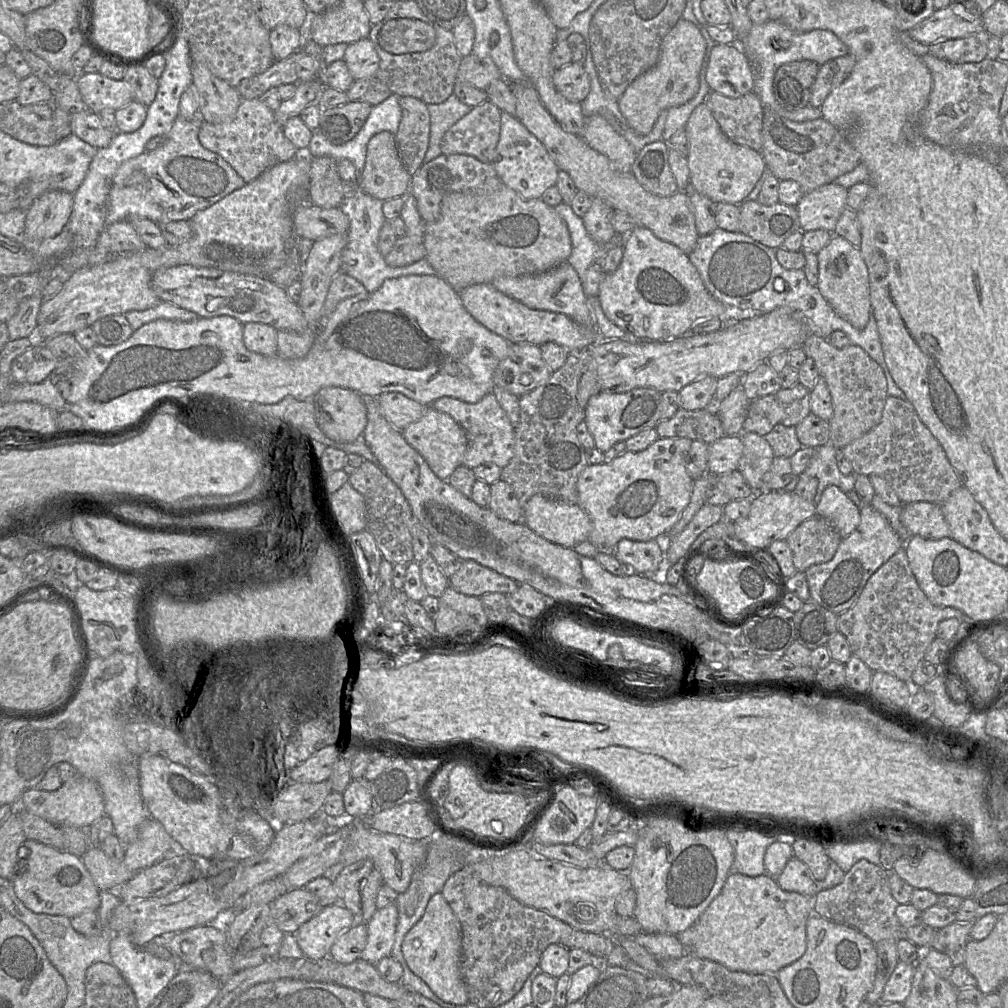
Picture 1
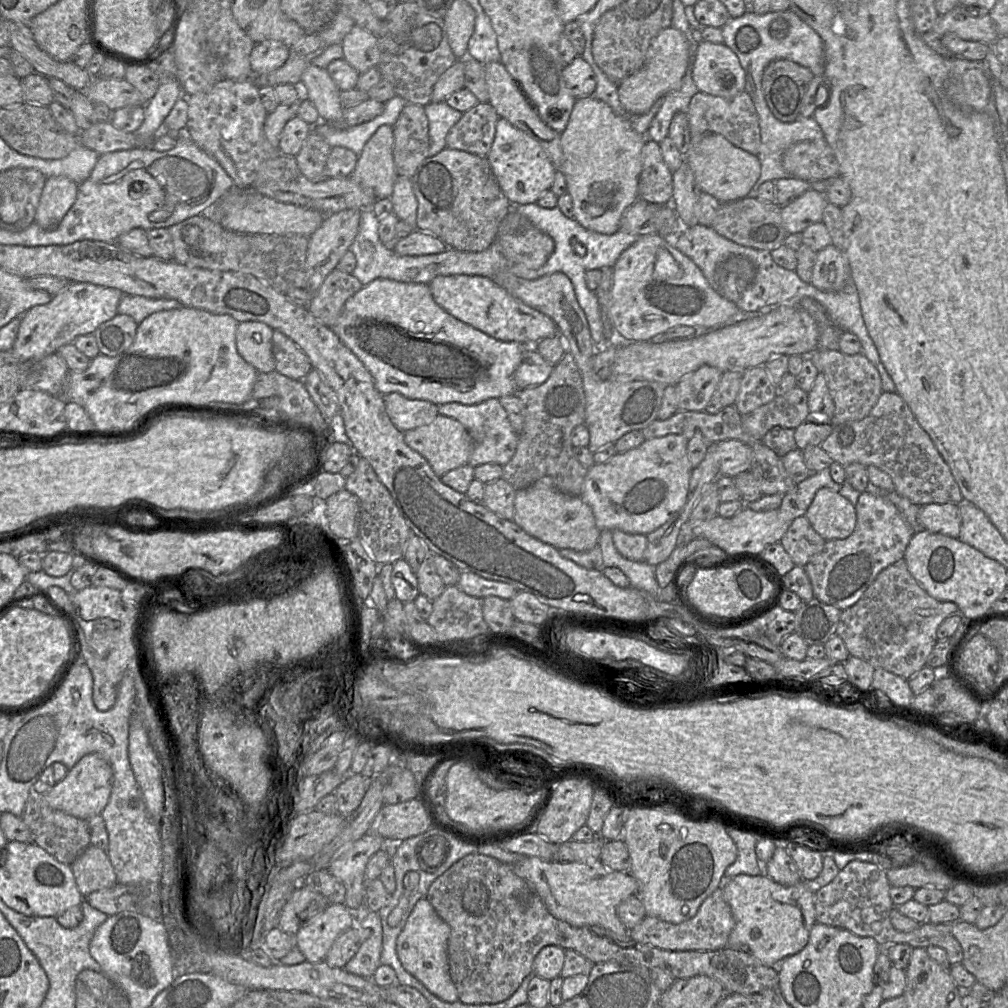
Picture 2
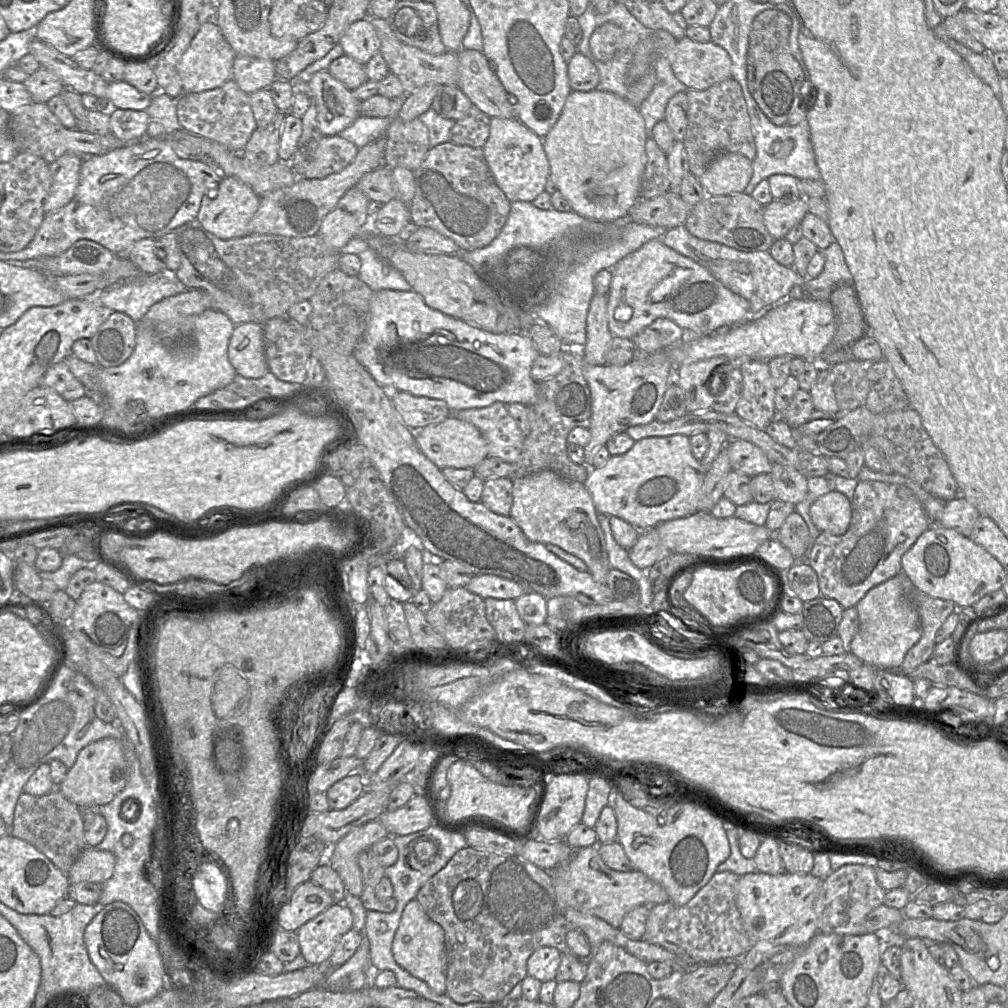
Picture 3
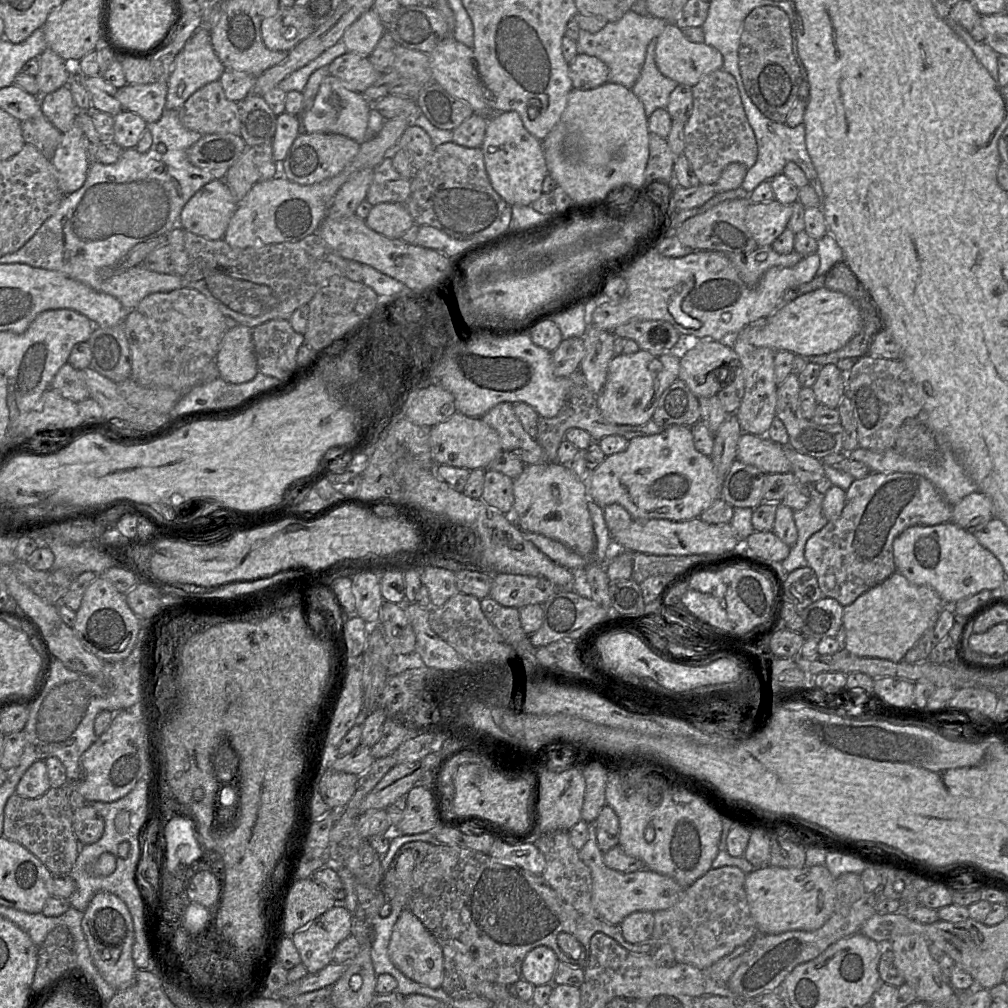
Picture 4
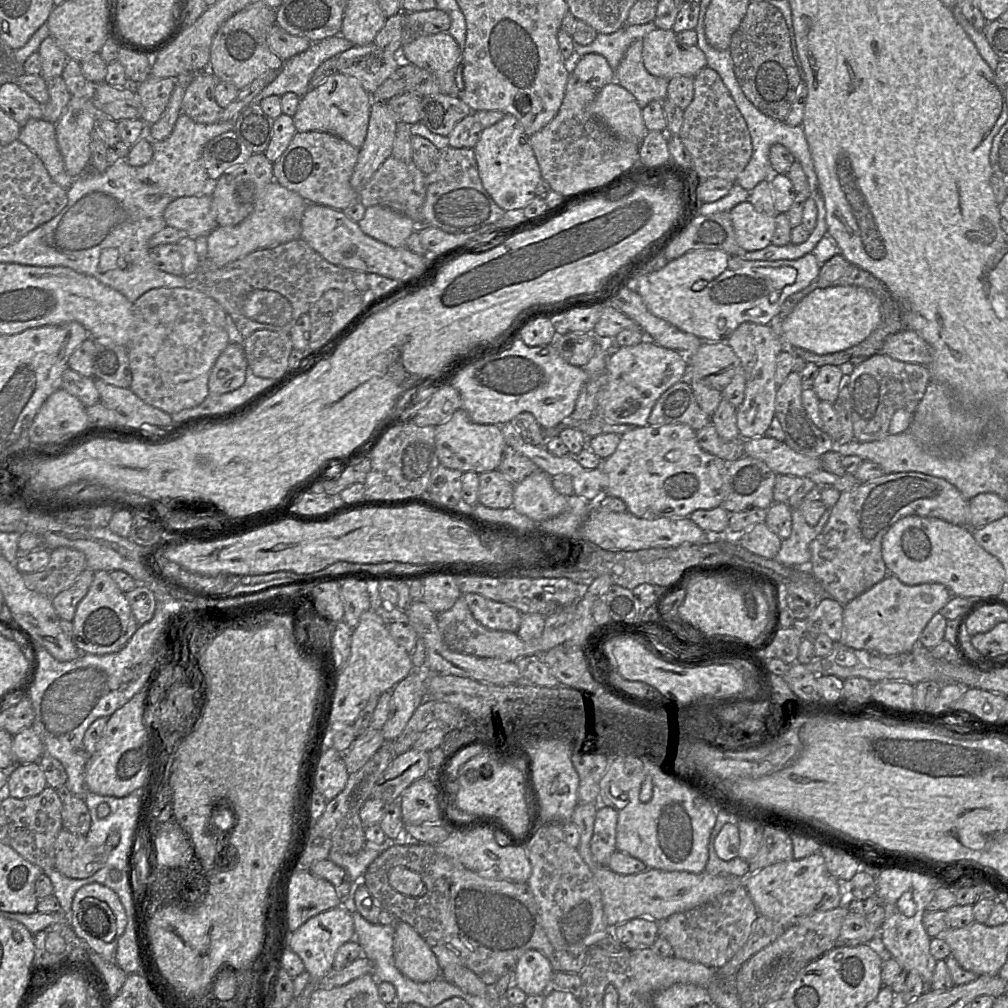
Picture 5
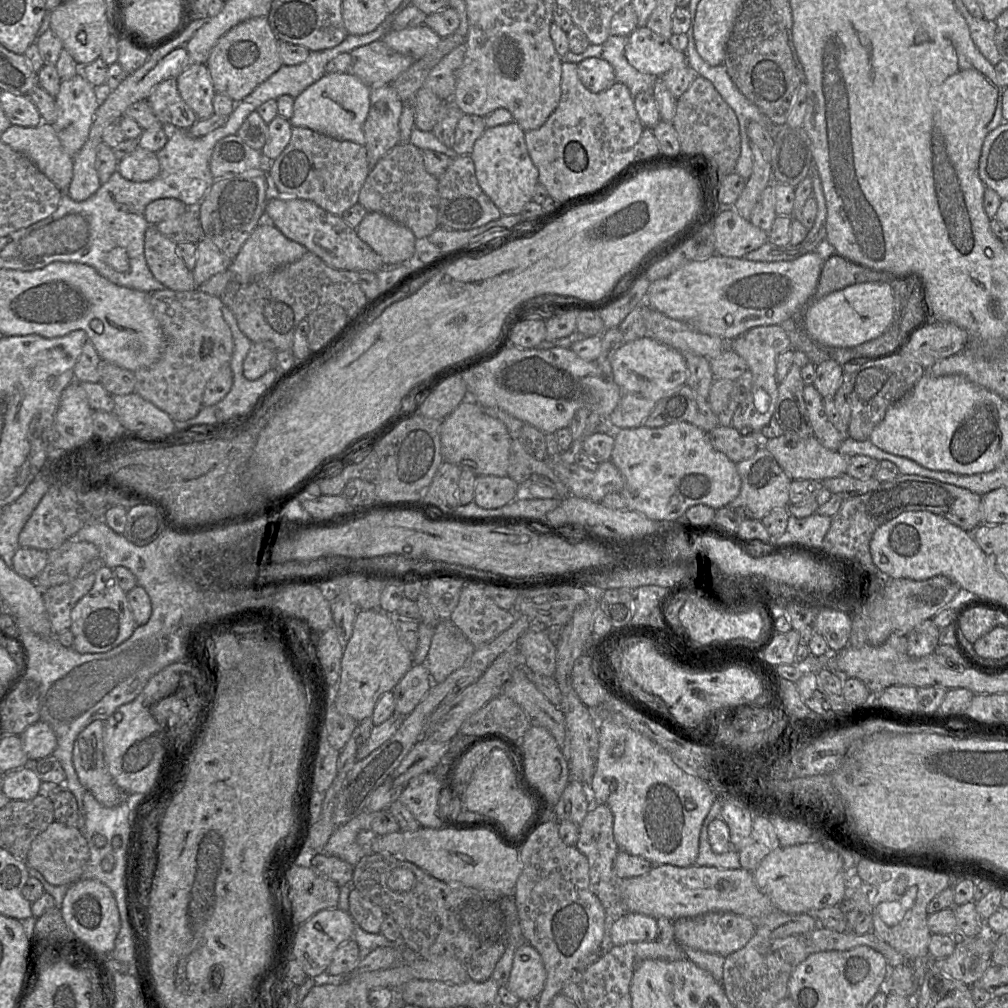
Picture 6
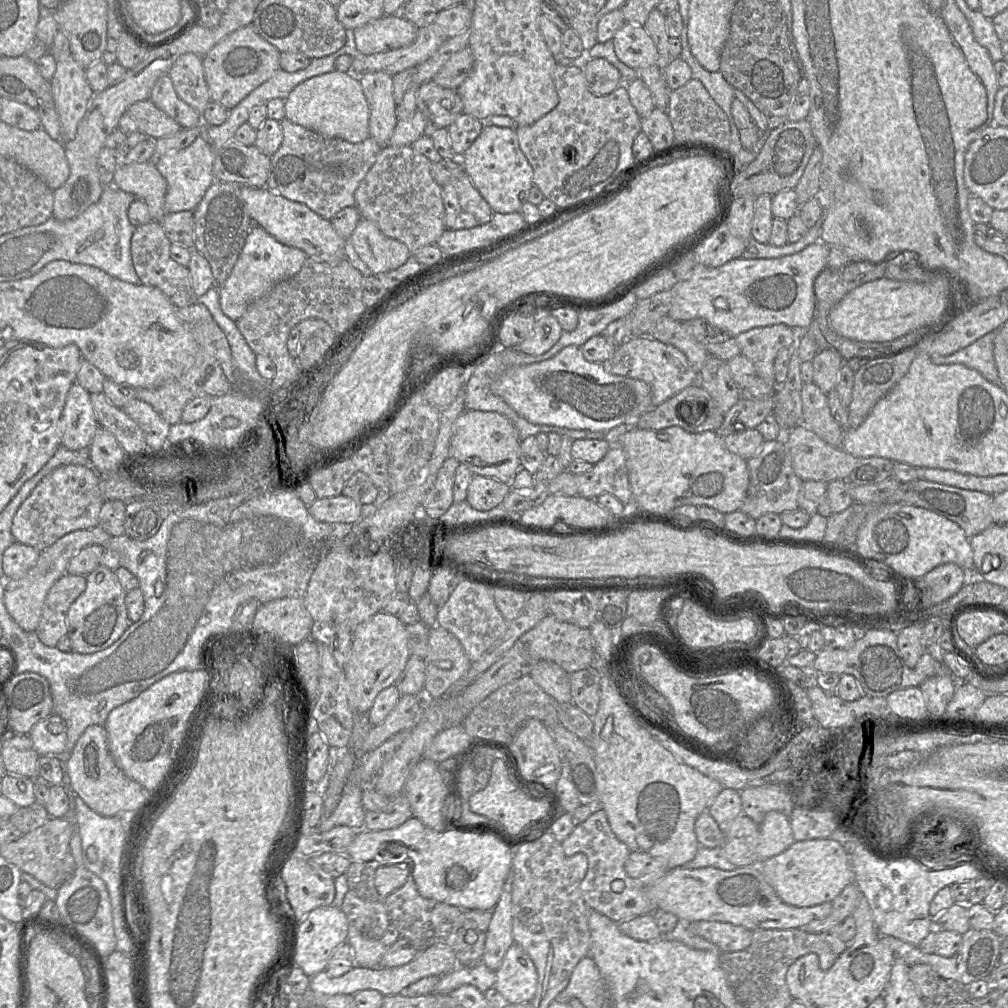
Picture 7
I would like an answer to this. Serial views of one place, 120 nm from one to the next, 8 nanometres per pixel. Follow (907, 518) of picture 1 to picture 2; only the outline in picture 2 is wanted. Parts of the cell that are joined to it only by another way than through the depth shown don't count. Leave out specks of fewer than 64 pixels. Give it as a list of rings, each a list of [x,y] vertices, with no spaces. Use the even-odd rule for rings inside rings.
[[[927,504],[918,512],[920,527],[932,533],[958,538],[961,515],[956,504]]]

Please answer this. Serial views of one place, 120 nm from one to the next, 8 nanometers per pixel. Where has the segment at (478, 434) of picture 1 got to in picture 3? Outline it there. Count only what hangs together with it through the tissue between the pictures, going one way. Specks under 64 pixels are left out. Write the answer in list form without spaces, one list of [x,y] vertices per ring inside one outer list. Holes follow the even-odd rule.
[[[497,401],[488,407],[452,412],[476,426],[487,442],[488,456],[512,464],[519,460],[525,436],[510,415],[507,404]]]

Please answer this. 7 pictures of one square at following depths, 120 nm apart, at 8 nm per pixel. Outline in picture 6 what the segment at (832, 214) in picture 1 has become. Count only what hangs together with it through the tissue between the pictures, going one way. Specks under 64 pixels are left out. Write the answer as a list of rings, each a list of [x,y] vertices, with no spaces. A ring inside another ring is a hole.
[[[722,206],[713,223],[715,254],[744,258],[765,244],[768,234],[743,219],[733,206]]]

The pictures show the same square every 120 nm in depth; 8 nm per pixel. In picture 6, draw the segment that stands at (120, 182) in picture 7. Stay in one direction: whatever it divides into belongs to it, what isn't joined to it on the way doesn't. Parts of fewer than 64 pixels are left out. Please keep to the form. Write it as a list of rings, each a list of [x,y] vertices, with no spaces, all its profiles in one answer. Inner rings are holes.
[[[139,146],[118,162],[117,171],[127,180],[146,182],[156,178],[160,172],[157,154]]]

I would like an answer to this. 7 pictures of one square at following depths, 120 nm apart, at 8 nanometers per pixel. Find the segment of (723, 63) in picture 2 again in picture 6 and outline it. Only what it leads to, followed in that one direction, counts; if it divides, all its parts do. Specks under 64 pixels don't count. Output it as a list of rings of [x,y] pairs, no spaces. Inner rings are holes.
[[[646,25],[638,26],[627,36],[624,53],[631,66],[656,77],[687,65],[685,52],[676,50],[669,40],[654,33]]]

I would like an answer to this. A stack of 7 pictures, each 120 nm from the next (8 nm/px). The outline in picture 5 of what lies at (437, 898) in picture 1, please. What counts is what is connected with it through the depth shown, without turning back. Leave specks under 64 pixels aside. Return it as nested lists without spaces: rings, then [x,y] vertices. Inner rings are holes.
[[[397,921],[393,942],[396,968],[414,982],[431,982],[441,975],[435,954],[409,924]]]

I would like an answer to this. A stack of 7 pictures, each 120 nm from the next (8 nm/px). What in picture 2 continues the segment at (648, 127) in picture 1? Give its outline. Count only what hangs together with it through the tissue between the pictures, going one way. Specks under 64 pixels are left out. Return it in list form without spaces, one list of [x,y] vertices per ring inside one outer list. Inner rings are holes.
[[[669,26],[653,37],[643,66],[618,84],[618,96],[625,110],[644,114],[659,98],[680,88],[689,64],[688,41],[678,29]]]

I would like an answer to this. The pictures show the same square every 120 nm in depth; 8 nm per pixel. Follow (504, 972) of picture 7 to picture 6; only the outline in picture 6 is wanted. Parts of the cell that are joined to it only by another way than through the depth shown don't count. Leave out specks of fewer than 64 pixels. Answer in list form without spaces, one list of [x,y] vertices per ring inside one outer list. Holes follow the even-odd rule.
[[[524,943],[514,952],[507,989],[520,1000],[537,999],[543,991],[546,971],[538,951]]]

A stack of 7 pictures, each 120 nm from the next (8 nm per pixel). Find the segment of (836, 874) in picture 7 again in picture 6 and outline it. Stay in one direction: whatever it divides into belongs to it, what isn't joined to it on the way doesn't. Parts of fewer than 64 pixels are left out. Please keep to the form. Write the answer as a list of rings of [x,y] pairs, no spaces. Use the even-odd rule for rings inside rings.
[[[821,843],[780,847],[767,855],[752,872],[757,887],[777,910],[787,914],[813,914],[838,905],[845,898],[845,870],[838,853]]]

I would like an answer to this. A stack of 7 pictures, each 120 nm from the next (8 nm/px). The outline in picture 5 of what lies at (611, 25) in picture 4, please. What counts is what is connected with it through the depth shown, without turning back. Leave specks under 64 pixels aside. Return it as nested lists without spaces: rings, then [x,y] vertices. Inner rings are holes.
[[[653,22],[642,25],[624,25],[611,34],[598,34],[589,45],[574,47],[574,57],[580,58],[585,54],[596,53],[606,58],[610,67],[615,70],[622,60],[628,47],[637,39],[643,39],[648,33],[657,29]]]

